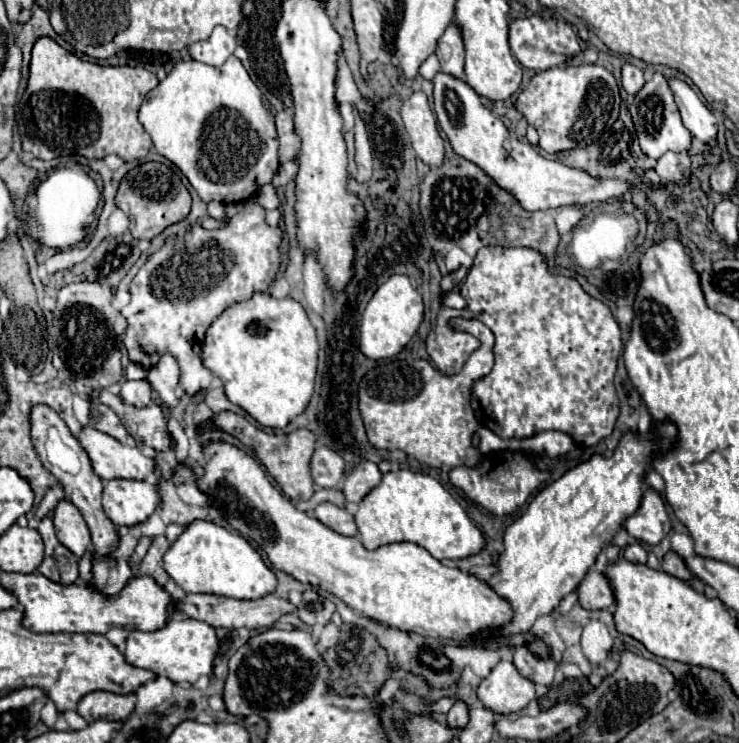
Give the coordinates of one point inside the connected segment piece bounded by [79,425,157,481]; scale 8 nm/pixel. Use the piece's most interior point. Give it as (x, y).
(111, 459)

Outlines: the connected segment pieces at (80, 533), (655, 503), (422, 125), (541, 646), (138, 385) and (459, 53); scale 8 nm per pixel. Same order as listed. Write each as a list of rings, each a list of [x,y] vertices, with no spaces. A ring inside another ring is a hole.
[[[63,499],[53,511],[53,523],[55,523],[57,539],[71,553],[75,553],[77,557],[83,557],[83,553],[87,551],[91,543],[91,535],[89,535],[89,527],[83,515],[79,513],[79,509],[71,501]]]
[[[651,487],[645,489],[641,507],[637,509],[635,515],[631,515],[625,521],[625,529],[631,537],[647,545],[657,545],[671,531],[671,521],[665,503],[655,489]]]
[[[415,91],[403,103],[401,117],[417,157],[429,167],[439,167],[445,161],[445,147],[427,95],[423,91]]]
[[[535,635],[535,637],[529,639],[529,641],[525,641],[525,647],[531,649],[531,653],[535,653],[535,657],[549,657],[549,655],[551,655],[549,643],[545,643],[543,637],[539,637],[539,635]]]
[[[125,381],[119,397],[133,407],[147,407],[151,403],[151,385],[147,381]]]
[[[455,21],[445,29],[443,37],[437,41],[435,55],[441,63],[441,71],[451,73],[455,77],[463,77],[463,63],[465,63],[465,47],[463,47],[463,37]]]

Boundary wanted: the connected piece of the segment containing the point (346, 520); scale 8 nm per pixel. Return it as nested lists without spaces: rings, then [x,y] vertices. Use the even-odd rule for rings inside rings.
[[[329,501],[319,503],[313,509],[313,517],[319,519],[329,529],[337,531],[339,535],[349,535],[349,537],[357,535],[357,525],[353,521],[353,515],[349,515],[343,507],[337,507],[337,505],[329,503]]]

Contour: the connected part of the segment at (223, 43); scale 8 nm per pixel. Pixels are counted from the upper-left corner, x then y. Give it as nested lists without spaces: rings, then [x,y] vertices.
[[[217,25],[207,39],[195,41],[195,43],[189,45],[189,55],[195,61],[201,61],[201,63],[219,67],[219,65],[223,65],[223,61],[229,55],[233,55],[235,47],[237,47],[235,35],[229,29]]]

